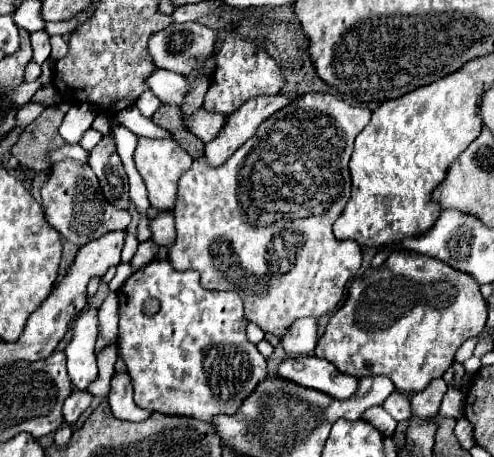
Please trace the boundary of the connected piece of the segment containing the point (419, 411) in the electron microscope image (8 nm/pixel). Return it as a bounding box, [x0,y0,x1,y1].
[410,378,448,422]

